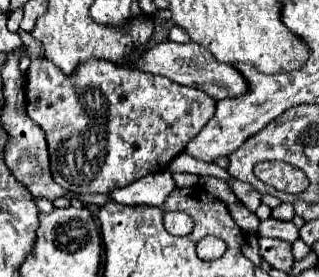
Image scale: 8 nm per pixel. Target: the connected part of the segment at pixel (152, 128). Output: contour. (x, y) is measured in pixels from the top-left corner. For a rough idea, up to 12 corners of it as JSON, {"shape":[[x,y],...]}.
{"shape":[[32,60],[54,180],[110,194],[168,170],[206,92],[88,60]]}

